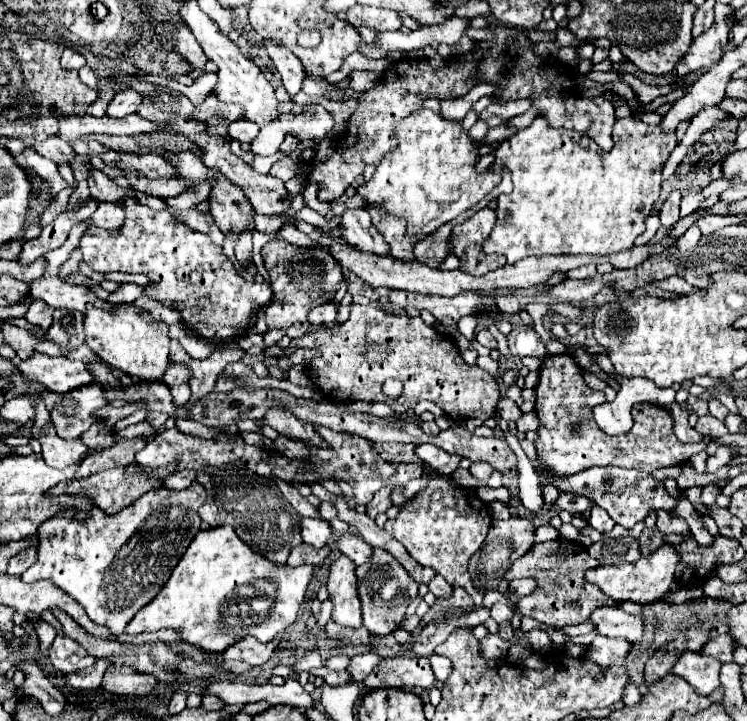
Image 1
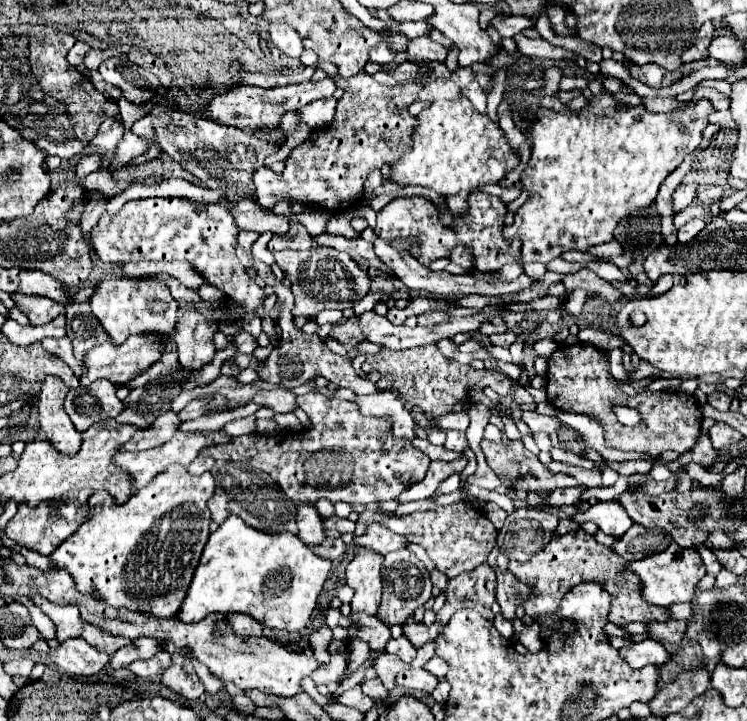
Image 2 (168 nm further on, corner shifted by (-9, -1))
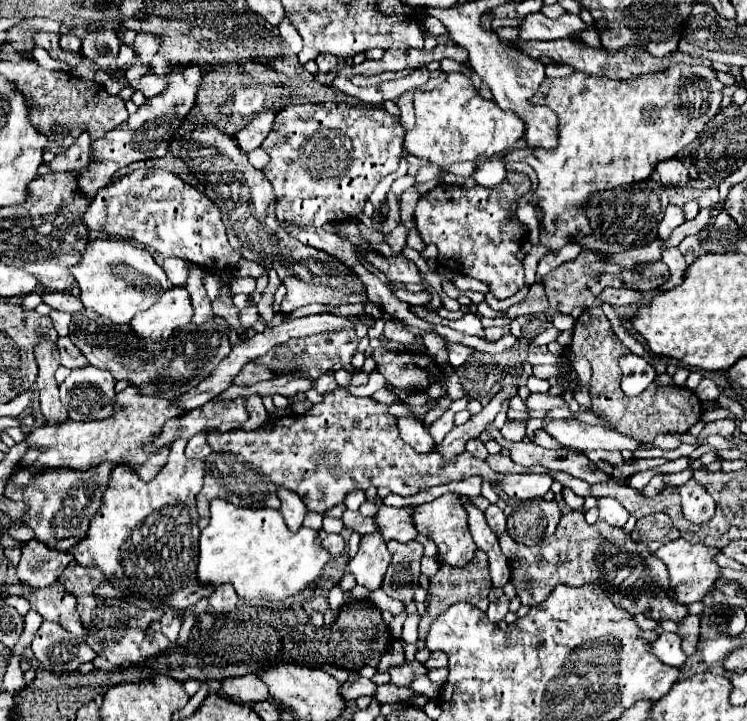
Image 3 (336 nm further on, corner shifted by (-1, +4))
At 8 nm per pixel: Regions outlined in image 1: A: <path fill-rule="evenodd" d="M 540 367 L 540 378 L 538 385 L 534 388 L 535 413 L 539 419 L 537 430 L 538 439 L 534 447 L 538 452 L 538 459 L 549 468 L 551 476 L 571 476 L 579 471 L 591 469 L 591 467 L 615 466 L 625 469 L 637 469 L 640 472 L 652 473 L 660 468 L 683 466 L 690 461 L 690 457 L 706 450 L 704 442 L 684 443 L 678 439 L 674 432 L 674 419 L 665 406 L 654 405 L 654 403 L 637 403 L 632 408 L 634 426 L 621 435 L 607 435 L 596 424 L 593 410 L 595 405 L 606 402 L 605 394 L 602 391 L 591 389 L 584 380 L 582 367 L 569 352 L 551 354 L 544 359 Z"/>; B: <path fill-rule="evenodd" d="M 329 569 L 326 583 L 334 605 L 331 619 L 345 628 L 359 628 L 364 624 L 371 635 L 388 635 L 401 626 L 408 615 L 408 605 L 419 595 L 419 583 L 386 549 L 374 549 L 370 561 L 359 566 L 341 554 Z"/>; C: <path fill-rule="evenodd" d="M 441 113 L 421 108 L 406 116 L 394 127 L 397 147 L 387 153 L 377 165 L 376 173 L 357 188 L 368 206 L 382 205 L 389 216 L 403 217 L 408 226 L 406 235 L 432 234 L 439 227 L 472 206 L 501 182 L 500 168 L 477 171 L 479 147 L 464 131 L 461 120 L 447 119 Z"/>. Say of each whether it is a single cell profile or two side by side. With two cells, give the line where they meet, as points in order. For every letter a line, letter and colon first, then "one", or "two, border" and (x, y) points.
A: one
B: two, border (357, 566), (355, 569), (356, 588), (361, 604), (363, 623)
C: one

